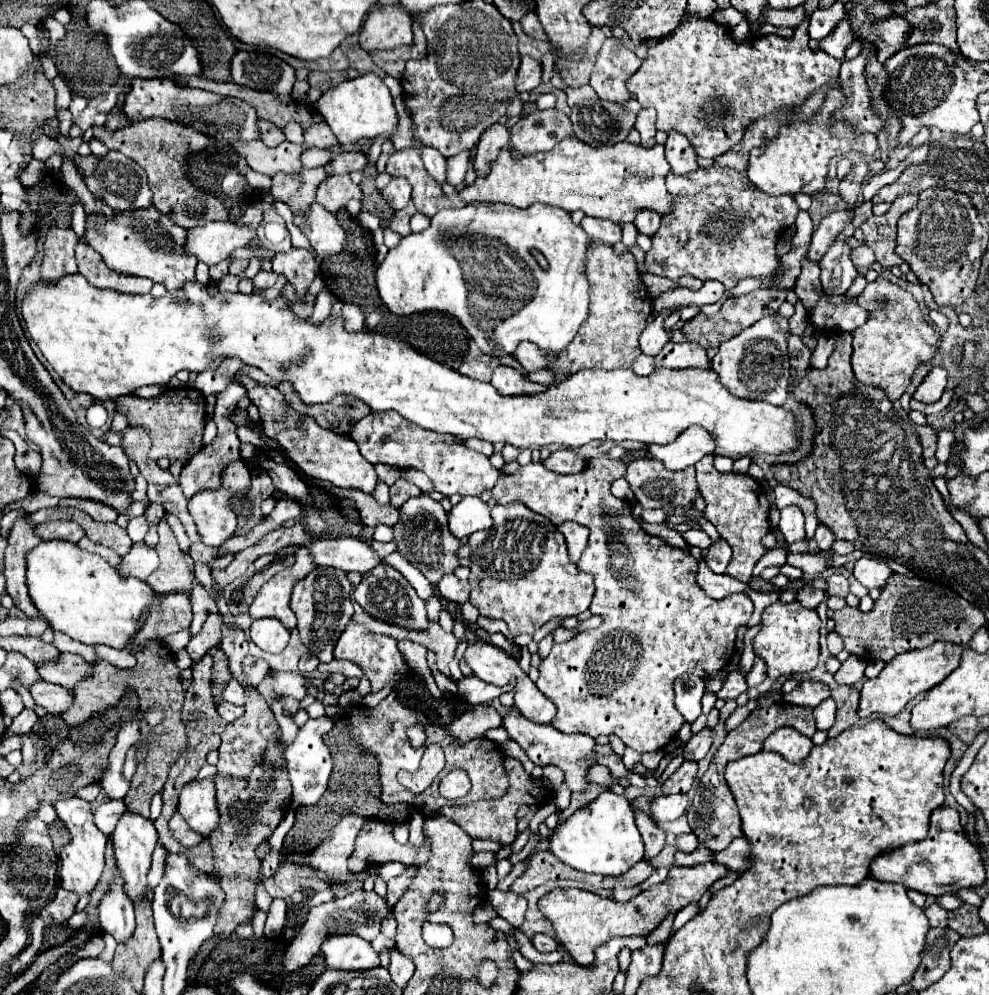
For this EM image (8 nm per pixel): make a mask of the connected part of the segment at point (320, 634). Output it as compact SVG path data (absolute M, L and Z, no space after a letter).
M318 566L314 568L306 578L302 578L292 592L292 612L298 618L298 630L302 642L308 646L308 650L320 658L320 662L330 662L334 656L334 646L338 642L338 636L344 632L346 624L350 622L354 608L352 608L352 590L346 572Z

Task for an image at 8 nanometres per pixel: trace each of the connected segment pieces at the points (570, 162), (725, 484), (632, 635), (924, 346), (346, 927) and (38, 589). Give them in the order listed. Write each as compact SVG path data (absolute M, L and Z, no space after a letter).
M574 136L564 138L550 152L536 152L524 158L512 158L508 148L502 148L500 158L492 164L486 178L476 178L472 186L461 190L463 202L477 200L488 204L508 204L514 208L526 208L534 202L548 206L560 206L568 212L584 210L586 216L608 218L624 224L634 222L636 212L654 210L668 214L672 210L672 198L666 190L666 176L670 164L664 158L664 144L644 148L640 144L618 142L614 146L594 148L580 142Z
M708 454L706 458L702 458L702 462L696 464L698 488L700 488L700 494L702 494L704 502L706 502L704 518L708 518L708 520L716 526L716 530L720 532L720 536L722 536L722 538L730 544L730 548L732 548L732 560L730 560L730 564L728 564L728 568L726 568L726 574L732 576L732 578L736 578L736 580L740 580L740 582L744 582L744 584L750 584L750 580L752 580L752 568L754 568L754 564L756 564L756 562L764 556L764 552L766 552L766 548L760 544L760 540L762 540L764 534L768 534L768 524L770 524L770 522L768 522L770 500L768 500L766 492L764 492L764 494L760 492L760 486L758 486L758 492L754 492L754 490L756 490L756 480L754 480L752 476L748 476L748 474L738 474L738 472L720 474L720 472L714 468L712 458L714 458L714 454Z
M598 454L598 456L590 458L588 468L586 468L584 472L578 472L578 474L554 474L552 470L546 470L542 464L530 462L530 464L526 464L526 466L520 466L516 472L510 472L510 474L502 472L500 478L498 478L498 482L496 482L496 486L494 486L494 490L492 490L492 496L496 496L496 498L500 500L500 504L522 502L522 504L528 506L532 512L546 516L554 526L558 526L558 524L564 522L564 520L572 520L572 522L578 522L578 524L582 524L582 526L586 526L586 528L590 530L588 545L580 560L578 560L578 568L584 570L584 572L590 572L590 574L594 576L594 580L596 580L596 594L594 594L592 604L590 604L588 610L590 610L592 614L600 616L600 618L602 618L602 624L600 624L598 628L594 628L594 630L588 630L588 632L584 632L584 634L572 638L570 642L554 644L554 648L550 650L550 654L542 660L542 664L540 664L540 678L536 680L536 686L538 686L538 690L540 690L542 694L546 694L546 698L550 698L550 700L554 702L554 706L556 706L556 716L552 718L550 724L552 724L556 730L560 730L560 732L566 732L566 734L582 732L582 734L588 734L588 736L592 736L592 738L596 738L596 736L600 736L600 734L606 734L606 736L616 734L626 746L634 748L634 750L640 752L640 754L646 754L646 752L656 752L656 750L666 748L666 746L676 738L678 730L680 730L682 724L684 724L684 716L682 716L682 714L676 710L676 706L674 706L674 680L676 680L678 676L686 674L686 672L696 672L696 674L702 674L700 677L707 678L713 672L722 669L729 662L730 656L733 655L734 650L736 650L736 630L738 630L740 626L744 626L744 624L750 620L750 616L752 616L752 612L754 612L754 604L752 604L752 600L748 598L748 594L744 594L744 592L742 592L742 594L730 594L730 596L726 596L724 600L714 600L714 598L710 598L710 596L704 594L704 590L702 590L702 588L698 586L698 582L696 582L698 560L696 560L688 550L684 550L684 548L674 548L674 546L670 546L668 542L664 542L662 538L646 534L646 532L638 526L638 522L632 518L630 504L624 502L624 500L618 500L616 496L612 496L610 486L612 486L612 482L614 482L616 478L624 476L624 472L626 472L626 464L624 464L622 460L612 460L608 454Z
M878 278L868 284L858 296L858 304L866 308L870 316L864 326L852 332L852 370L862 384L886 390L894 402L910 386L918 364L928 362L938 354L940 334L926 324L912 294L886 278Z
M356 890L344 898L334 898L326 904L312 908L308 912L304 924L300 926L296 938L288 944L288 948L284 952L282 974L286 976L286 974L292 974L292 972L300 970L302 966L306 966L320 952L320 946L326 936L358 934L364 940L372 940L380 932L380 922L386 918L388 912L390 912L390 908L386 906L384 898L380 898L376 892L364 892L364 890Z
M46 542L38 544L34 550L28 552L28 590L34 606L40 610L44 618L50 620L50 626L58 632L64 632L72 640L84 644L104 644L112 648L126 648L130 638L140 630L142 616L158 604L158 594L138 578L124 578L118 574L114 566L110 566L104 558L90 554L76 544L70 542Z

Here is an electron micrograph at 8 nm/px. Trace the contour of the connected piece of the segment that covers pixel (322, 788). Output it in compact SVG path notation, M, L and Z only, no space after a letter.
M326 716L316 718L316 720L308 720L304 726L298 728L294 742L284 748L286 768L288 768L292 788L294 788L294 794L292 794L294 808L316 804L322 798L322 794L326 792L326 782L330 778L330 772L332 772L332 758L330 758L328 746L322 740L322 732L332 730L332 726L334 726L334 720L330 720Z

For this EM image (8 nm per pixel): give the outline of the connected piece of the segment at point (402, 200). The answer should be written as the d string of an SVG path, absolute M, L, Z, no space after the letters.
M392 178L390 184L382 190L382 196L394 210L402 210L410 202L410 192L412 186L408 184L406 178Z

